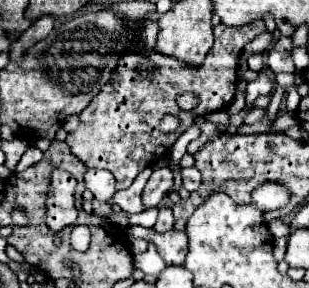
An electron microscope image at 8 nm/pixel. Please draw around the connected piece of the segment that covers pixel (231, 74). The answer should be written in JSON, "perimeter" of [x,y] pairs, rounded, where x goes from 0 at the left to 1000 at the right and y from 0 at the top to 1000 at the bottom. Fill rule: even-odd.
{"perimeter":[[[841,73],[783,94],[693,87],[699,142],[667,191],[667,219],[647,233],[511,184],[505,170],[472,170],[460,149],[440,149],[434,170],[414,163],[382,191],[382,226],[356,281],[259,392],[259,441],[220,462],[214,497],[227,503],[227,524],[252,538],[272,573],[356,594],[375,615],[375,656],[421,649],[460,587],[550,531],[570,483],[628,434],[634,399],[673,399],[744,365],[770,288],[777,184],[841,115],[861,115],[861,87]],[[595,323],[641,330],[647,358],[634,378],[589,385],[576,372],[570,344]],[[537,392],[563,392],[589,413],[583,448],[544,469],[511,448],[511,427]]]}

